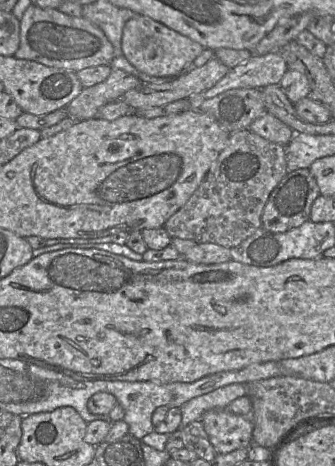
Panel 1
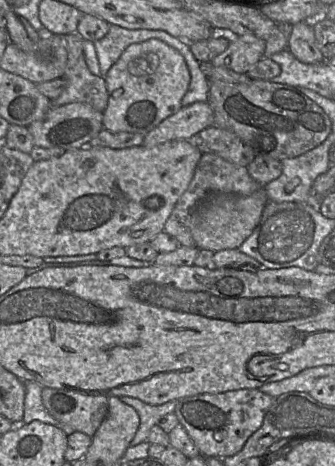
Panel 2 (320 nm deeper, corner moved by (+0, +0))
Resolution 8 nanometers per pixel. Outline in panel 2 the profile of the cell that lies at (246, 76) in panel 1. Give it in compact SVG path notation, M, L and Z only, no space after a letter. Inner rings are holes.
M208 101L195 102L189 106L182 106L176 113L164 119L145 135L142 145L151 148L171 140L188 140L213 124L213 111Z

